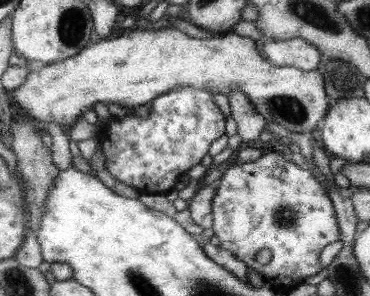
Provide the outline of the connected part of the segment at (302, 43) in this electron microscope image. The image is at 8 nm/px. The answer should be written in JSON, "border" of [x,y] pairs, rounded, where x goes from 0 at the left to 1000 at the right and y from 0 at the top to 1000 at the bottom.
{"border":[[[814,125],[762,139],[714,135],[705,155],[703,176],[738,220],[786,223],[819,240],[849,240],[865,226],[865,172]]]}

